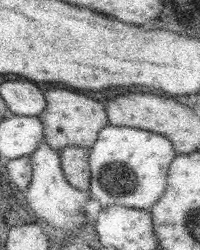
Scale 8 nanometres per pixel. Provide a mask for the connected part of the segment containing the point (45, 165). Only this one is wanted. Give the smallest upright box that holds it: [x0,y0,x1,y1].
[24,141,95,234]

